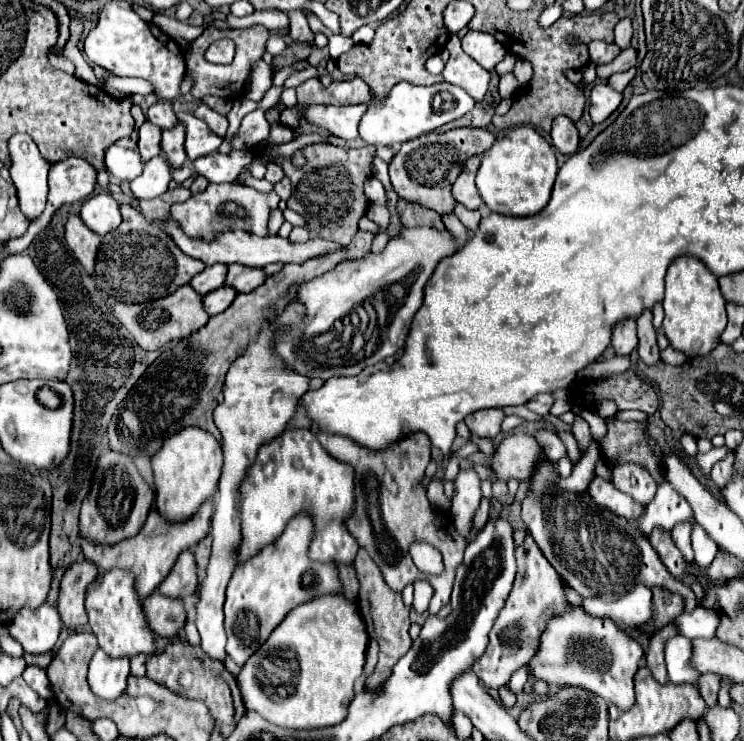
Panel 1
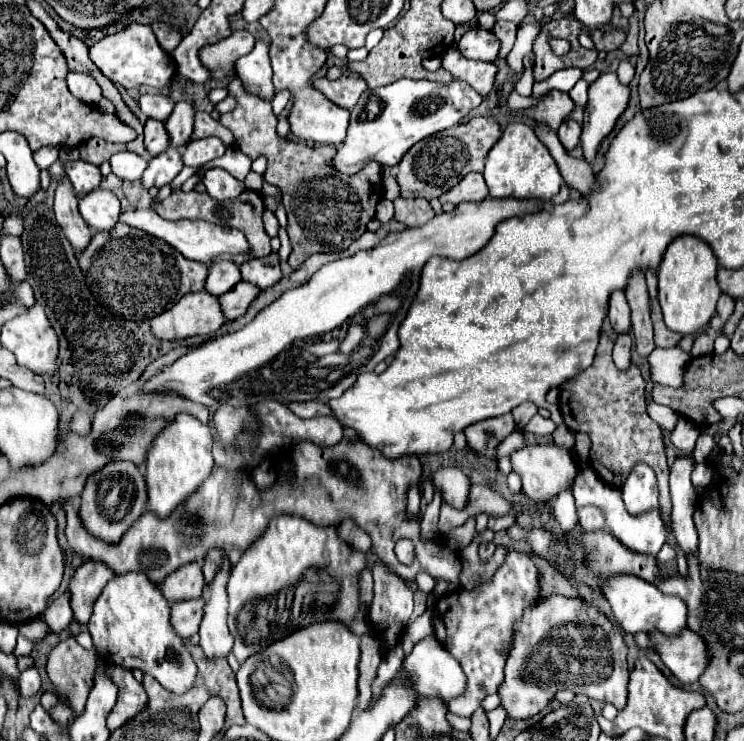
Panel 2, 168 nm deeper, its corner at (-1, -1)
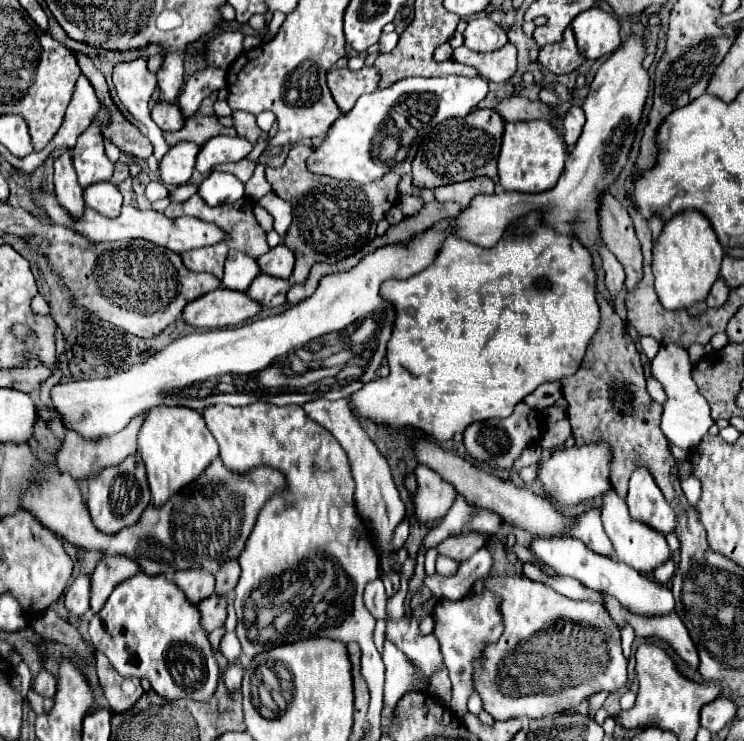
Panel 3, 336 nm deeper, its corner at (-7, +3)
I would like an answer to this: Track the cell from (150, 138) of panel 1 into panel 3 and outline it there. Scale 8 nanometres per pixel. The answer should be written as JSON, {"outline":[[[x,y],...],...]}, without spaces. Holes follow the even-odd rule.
{"outline":[[[159,101],[153,109],[151,109],[151,119],[159,125],[161,131],[165,133],[173,133],[179,131],[183,127],[183,115],[181,109],[177,107],[177,103],[163,103]]]}

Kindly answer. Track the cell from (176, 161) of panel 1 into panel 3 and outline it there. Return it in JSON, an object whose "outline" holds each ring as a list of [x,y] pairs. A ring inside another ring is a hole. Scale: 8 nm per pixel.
{"outline":[[[203,69],[195,73],[183,87],[177,105],[181,107],[181,113],[185,119],[193,117],[201,105],[201,101],[211,93],[227,87],[227,73],[221,69]]]}

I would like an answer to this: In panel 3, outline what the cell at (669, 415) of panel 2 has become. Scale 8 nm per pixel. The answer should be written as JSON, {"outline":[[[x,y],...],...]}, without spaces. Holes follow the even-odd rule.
{"outline":[[[649,377],[649,379],[647,379],[647,391],[649,391],[649,395],[651,395],[651,399],[653,399],[653,401],[657,401],[659,405],[665,405],[667,395],[665,395],[663,387],[659,385],[659,381],[655,381],[653,377]]]}

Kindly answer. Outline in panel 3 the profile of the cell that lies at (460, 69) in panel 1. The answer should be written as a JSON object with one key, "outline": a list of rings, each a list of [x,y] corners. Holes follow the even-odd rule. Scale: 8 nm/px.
{"outline":[[[511,43],[491,53],[475,53],[461,45],[453,51],[453,59],[457,63],[475,67],[479,71],[479,77],[491,83],[505,83],[517,69],[517,49]]]}

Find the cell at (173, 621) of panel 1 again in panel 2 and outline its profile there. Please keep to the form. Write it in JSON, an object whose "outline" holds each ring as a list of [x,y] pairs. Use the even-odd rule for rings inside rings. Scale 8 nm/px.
{"outline":[[[193,599],[193,601],[179,601],[171,607],[171,625],[173,629],[183,637],[189,639],[191,635],[197,633],[199,625],[201,625],[201,617],[203,617],[203,607],[205,601],[203,599]]]}

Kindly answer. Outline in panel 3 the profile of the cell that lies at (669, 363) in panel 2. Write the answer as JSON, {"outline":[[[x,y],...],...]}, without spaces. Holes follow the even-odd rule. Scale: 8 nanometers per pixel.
{"outline":[[[661,345],[659,353],[655,355],[655,359],[651,361],[651,375],[663,385],[665,393],[667,393],[667,401],[663,405],[663,417],[661,417],[661,431],[663,435],[677,447],[691,451],[695,449],[703,435],[707,433],[707,429],[715,423],[709,415],[709,405],[705,401],[705,397],[697,391],[697,385],[691,377],[693,371],[693,363],[689,359],[689,353],[683,345]]]}

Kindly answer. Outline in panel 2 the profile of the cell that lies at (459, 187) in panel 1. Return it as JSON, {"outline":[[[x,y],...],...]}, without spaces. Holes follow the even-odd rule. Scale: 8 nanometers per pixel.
{"outline":[[[469,173],[463,177],[461,183],[457,183],[453,189],[443,193],[439,197],[439,201],[459,205],[463,201],[483,201],[487,195],[489,195],[489,189],[485,185],[483,175],[481,173]]]}

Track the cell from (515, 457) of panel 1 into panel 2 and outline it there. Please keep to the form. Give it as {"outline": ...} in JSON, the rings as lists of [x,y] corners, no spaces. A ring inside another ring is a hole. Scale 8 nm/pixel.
{"outline":[[[557,445],[523,447],[511,455],[511,465],[513,465],[513,471],[519,473],[519,477],[523,481],[523,493],[535,503],[547,503],[553,497],[557,497],[561,491],[571,489],[573,481],[579,473],[579,465],[577,465],[573,453],[563,447],[557,447]]]}

